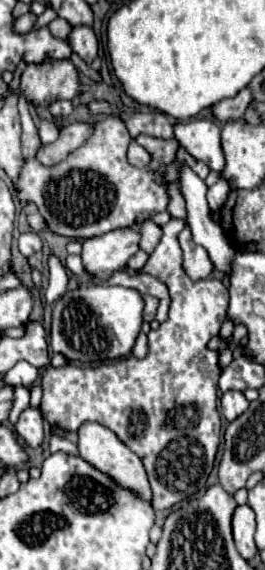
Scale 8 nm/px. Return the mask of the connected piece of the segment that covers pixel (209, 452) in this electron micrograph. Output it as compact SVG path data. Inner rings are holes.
M171 218L163 226L163 236L149 256L147 264L139 270L141 274L153 274L167 282L171 294L169 318L159 324L157 330L149 332L149 356L137 360L133 356L117 360L117 364L103 364L95 368L81 368L67 364L63 368L49 366L41 376L43 390L43 416L49 424L57 424L63 430L77 432L83 422L101 422L111 428L121 442L125 442L141 460L149 476L153 492L153 508L163 510L193 496L205 486L207 476L213 470L213 460L221 440L221 422L217 412L217 378L221 368L217 364L217 352L207 348L211 332L219 332L229 304L229 292L217 278L193 282L181 268L183 256L179 246L179 234L185 228L185 220Z

